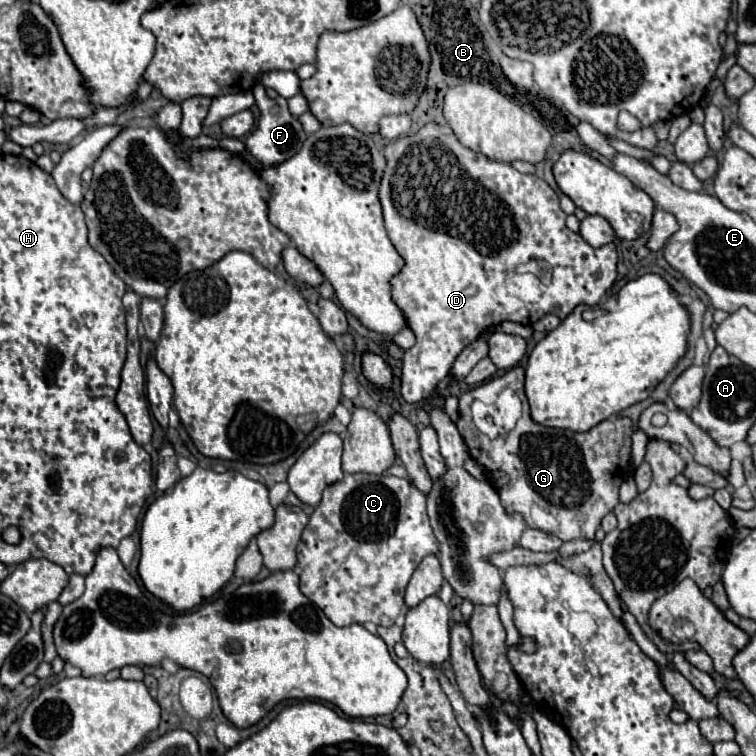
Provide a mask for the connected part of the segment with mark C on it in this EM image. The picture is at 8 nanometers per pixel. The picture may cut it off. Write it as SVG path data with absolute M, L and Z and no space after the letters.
M354 473L354 475L346 475L340 483L334 483L334 485L328 485L324 489L324 495L322 495L322 501L320 505L314 509L314 513L310 515L310 521L302 533L302 539L298 543L298 565L302 569L300 573L300 591L312 601L316 603L324 615L338 627L346 627L346 625L352 625L352 623L366 623L366 621L372 621L376 625L382 625L382 627L390 627L394 625L394 619L398 617L398 613L404 609L404 591L406 591L406 585L414 573L414 569L420 565L420 561L428 555L438 555L440 553L440 543L436 541L434 537L434 531L428 523L428 513L426 513L426 497L408 481L408 479L398 479L398 477L392 477L388 473L380 473L380 475L368 475L368 473Z

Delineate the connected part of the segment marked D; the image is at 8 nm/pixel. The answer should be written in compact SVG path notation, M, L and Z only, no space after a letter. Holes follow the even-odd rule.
M428 123L424 125L418 133L408 135L408 137L400 137L392 143L388 143L384 147L384 157L386 157L386 169L384 169L384 177L380 183L380 203L382 203L382 211L384 211L384 221L386 221L386 231L388 237L392 241L392 245L396 247L398 255L404 259L404 267L390 279L392 285L392 299L394 303L400 307L400 311L406 317L408 327L414 331L416 335L416 345L412 349L408 349L404 353L404 367L402 367L402 397L408 403L420 403L422 399L426 399L438 381L442 381L444 377L450 375L452 365L456 361L456 357L462 353L464 347L468 347L472 341L476 341L486 329L496 327L504 321L514 321L514 323L522 323L522 325L534 325L540 317L554 313L560 319L566 319L578 305L598 305L602 301L602 297L608 293L608 289L612 287L612 283L616 281L616 263L618 263L618 251L614 243L606 243L602 247L590 247L580 233L574 233L566 227L566 213L560 209L558 205L558 195L554 193L554 189L540 177L536 175L524 175L520 171L516 171L512 165L508 163L496 163L496 161L488 161L484 155L470 151L468 147L460 145L460 141L456 139L454 131L448 125L438 125L438 123ZM530 259L542 259L546 263L550 263L552 267L552 283L544 285L536 275L520 275L516 273L516 265L520 263L528 263Z

